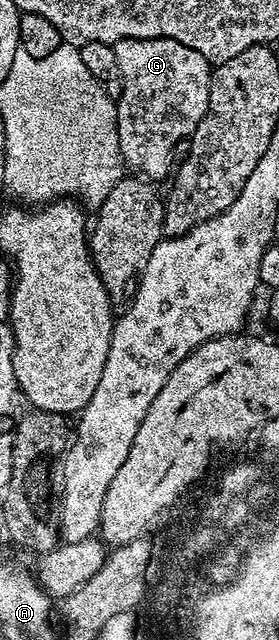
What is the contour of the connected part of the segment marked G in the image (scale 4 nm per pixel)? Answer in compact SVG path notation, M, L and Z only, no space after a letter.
M176 39L120 40L114 45L114 57L118 57L120 74L120 94L115 100L120 157L131 170L132 167L136 170L133 172L137 176L145 180L167 180L174 167L171 159L176 146L191 136L198 121L202 121L208 111L212 67L202 53L190 49L190 45L182 45Z

